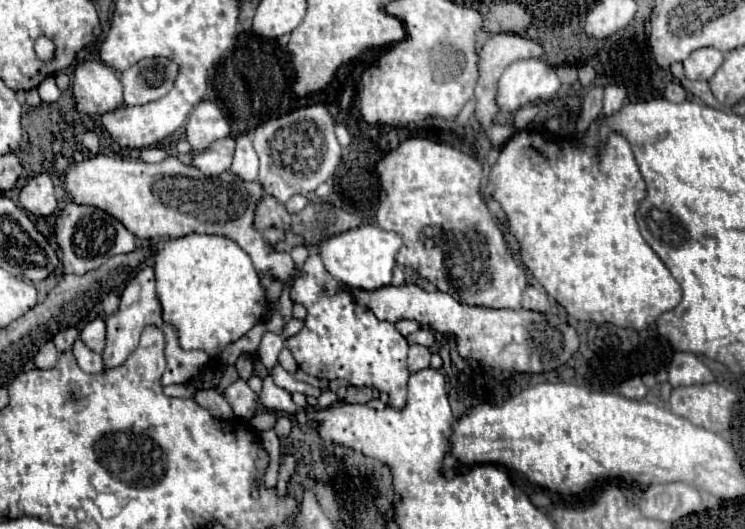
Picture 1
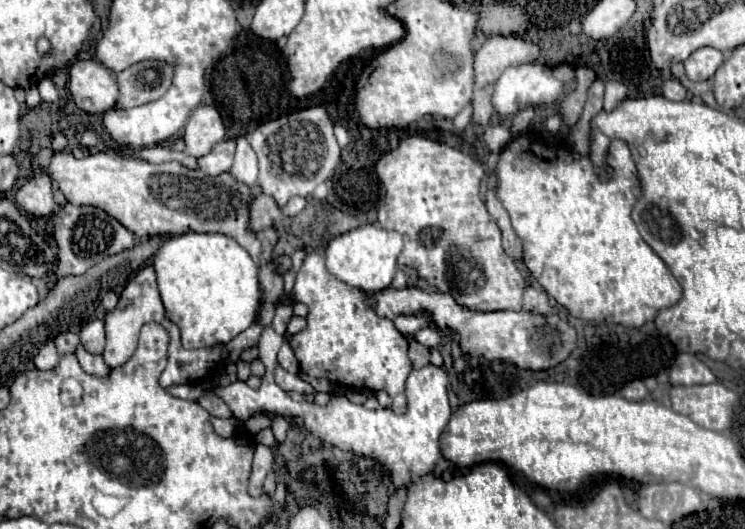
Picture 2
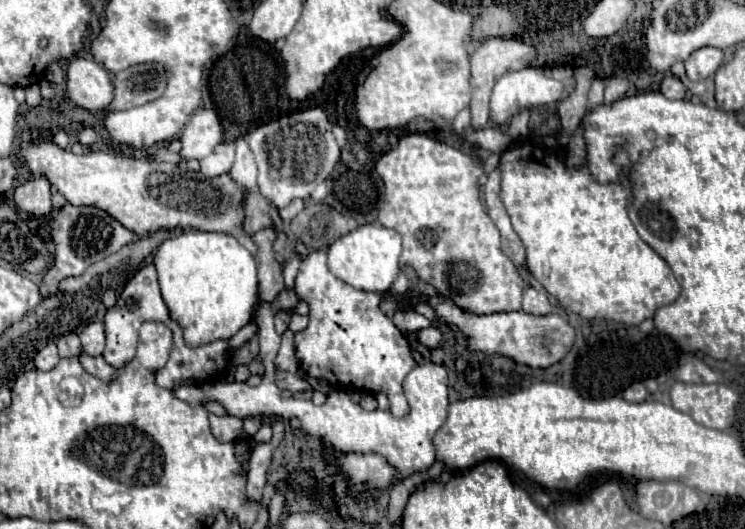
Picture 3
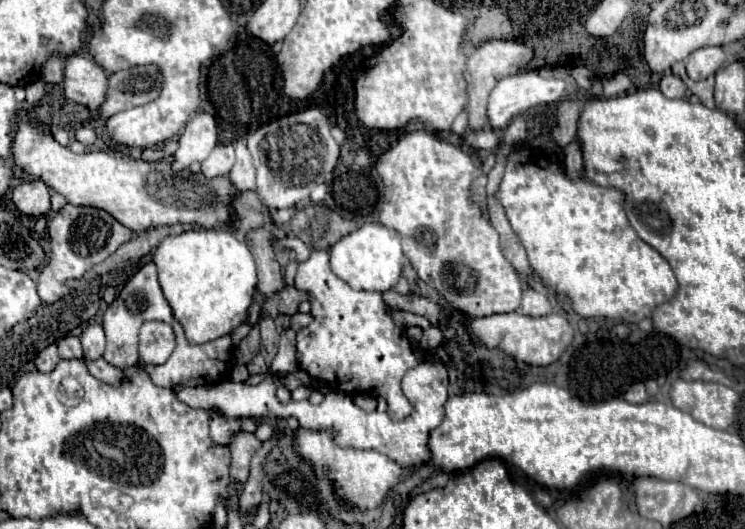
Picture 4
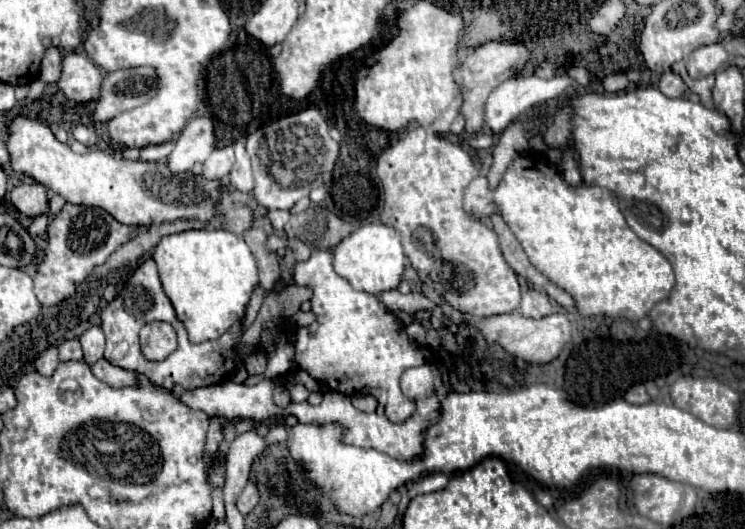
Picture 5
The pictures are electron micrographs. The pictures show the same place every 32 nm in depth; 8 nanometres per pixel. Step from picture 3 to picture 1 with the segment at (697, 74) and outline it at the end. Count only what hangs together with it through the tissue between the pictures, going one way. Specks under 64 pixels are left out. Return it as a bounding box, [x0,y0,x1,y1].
[682,48,724,80]

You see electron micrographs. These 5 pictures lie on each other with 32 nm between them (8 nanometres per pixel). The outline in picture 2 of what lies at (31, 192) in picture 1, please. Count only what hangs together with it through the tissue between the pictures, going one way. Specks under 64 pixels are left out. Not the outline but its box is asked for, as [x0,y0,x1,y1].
[16,174,56,216]

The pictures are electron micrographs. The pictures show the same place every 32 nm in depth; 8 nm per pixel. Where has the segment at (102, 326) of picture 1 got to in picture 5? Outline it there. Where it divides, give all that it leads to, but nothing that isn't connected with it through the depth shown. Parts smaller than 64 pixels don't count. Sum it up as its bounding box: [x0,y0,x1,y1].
[82,326,104,364]

